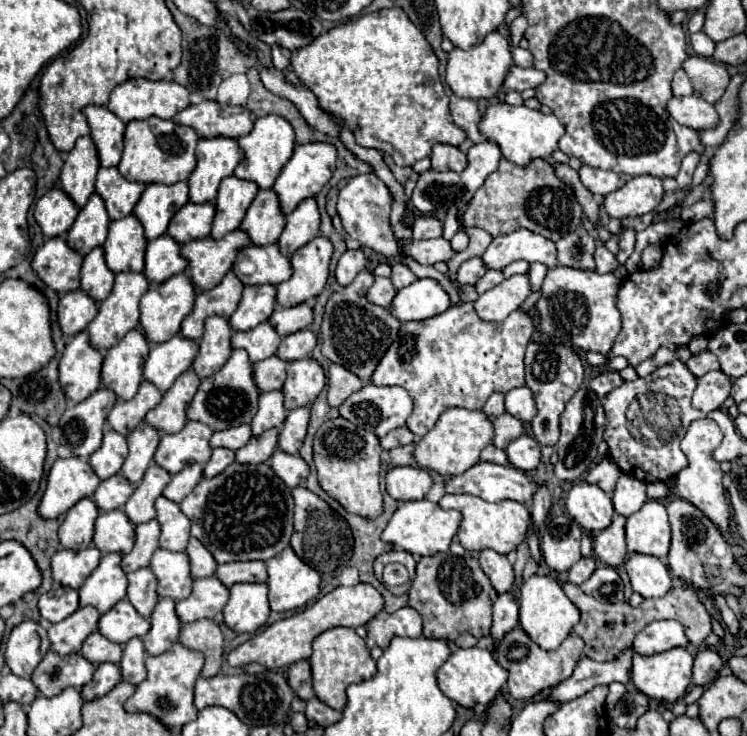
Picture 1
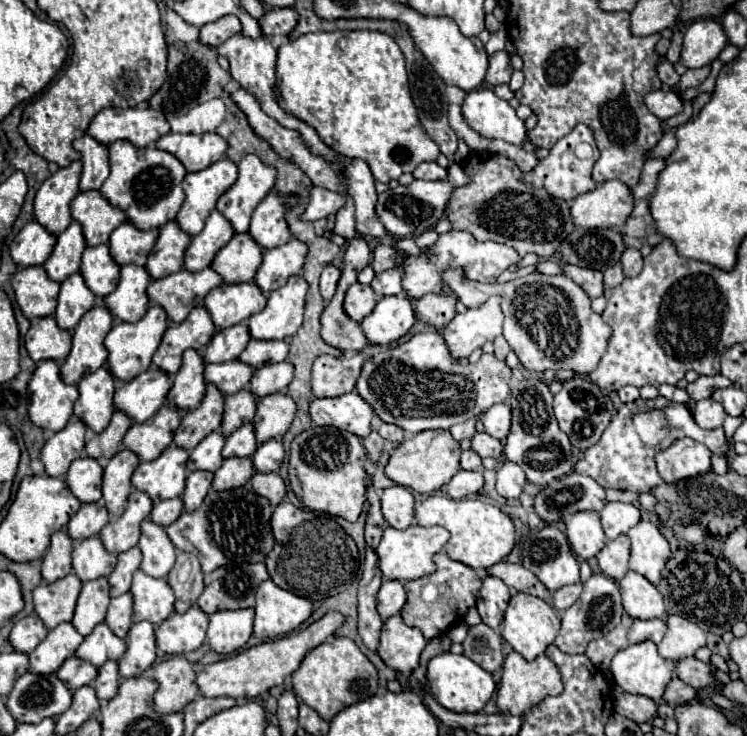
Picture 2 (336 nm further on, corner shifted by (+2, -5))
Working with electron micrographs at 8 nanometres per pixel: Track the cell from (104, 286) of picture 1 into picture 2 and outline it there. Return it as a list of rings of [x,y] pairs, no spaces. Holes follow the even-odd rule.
[[[74,273],[60,285],[58,307],[54,317],[62,329],[70,331],[78,325],[80,317],[94,307],[94,303],[96,303],[96,295],[88,289],[84,277],[80,273]]]

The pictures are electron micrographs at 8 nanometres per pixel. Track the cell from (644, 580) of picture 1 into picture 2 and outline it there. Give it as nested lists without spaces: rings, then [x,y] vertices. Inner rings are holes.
[[[628,571],[620,581],[624,611],[634,619],[654,619],[664,615],[664,599],[654,583],[636,571]]]

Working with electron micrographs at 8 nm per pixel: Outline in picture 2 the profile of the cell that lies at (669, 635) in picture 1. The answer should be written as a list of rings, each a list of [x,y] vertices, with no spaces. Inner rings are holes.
[[[668,615],[664,621],[668,625],[668,631],[658,643],[658,653],[664,659],[680,661],[686,657],[694,657],[696,649],[706,645],[706,633],[696,623],[690,623],[680,615]]]

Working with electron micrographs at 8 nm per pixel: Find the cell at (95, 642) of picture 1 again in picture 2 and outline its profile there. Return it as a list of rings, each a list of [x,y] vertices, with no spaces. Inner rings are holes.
[[[72,655],[64,661],[56,675],[66,683],[66,687],[70,687],[70,691],[76,691],[82,685],[90,685],[98,677],[98,669],[92,663]]]

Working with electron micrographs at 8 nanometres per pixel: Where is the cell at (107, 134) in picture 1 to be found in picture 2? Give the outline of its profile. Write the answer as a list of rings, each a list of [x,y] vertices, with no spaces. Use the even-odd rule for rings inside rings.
[[[88,133],[78,137],[74,143],[74,149],[82,153],[82,177],[80,177],[80,191],[90,191],[94,187],[102,187],[106,177],[110,175],[110,159],[108,159],[108,147],[104,143],[98,143]]]

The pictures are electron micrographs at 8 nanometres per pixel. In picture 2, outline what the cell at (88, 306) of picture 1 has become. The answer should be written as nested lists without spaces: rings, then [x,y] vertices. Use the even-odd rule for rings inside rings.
[[[54,317],[34,319],[30,331],[24,337],[26,349],[34,361],[56,359],[64,361],[72,347],[72,333],[58,327]]]

